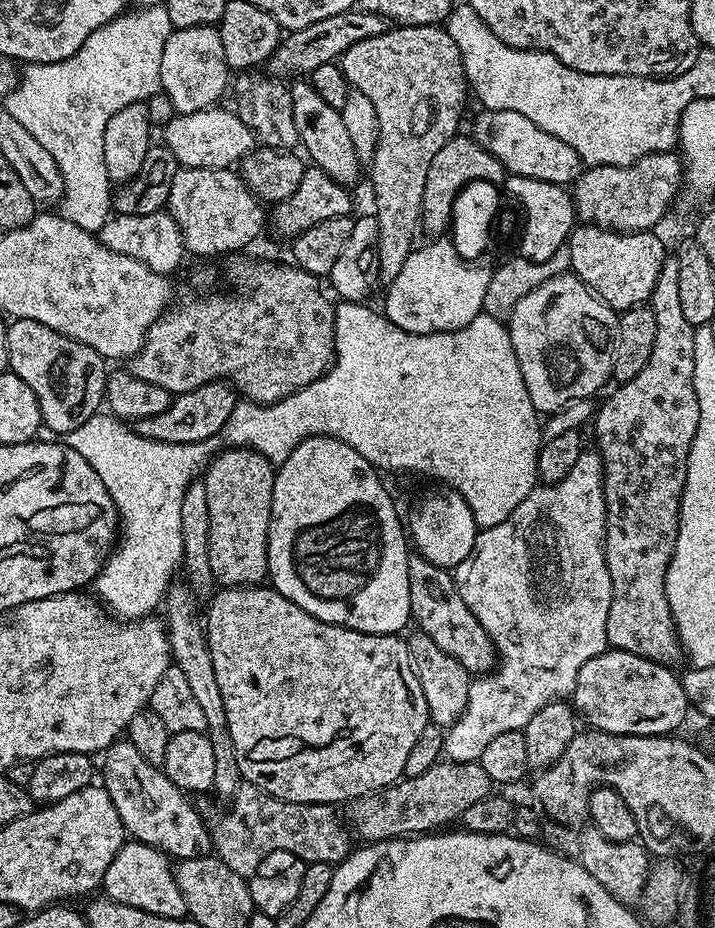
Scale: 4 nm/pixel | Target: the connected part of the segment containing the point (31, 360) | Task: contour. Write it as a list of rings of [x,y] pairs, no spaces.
[[[12,320],[8,324],[6,350],[10,371],[18,374],[18,378],[22,378],[22,382],[26,382],[30,390],[34,390],[34,398],[38,398],[38,410],[43,427],[54,430],[58,434],[67,434],[78,430],[78,426],[82,426],[86,418],[97,415],[101,411],[104,404],[106,361],[94,350],[90,350],[90,346],[74,338],[66,338],[66,334],[58,334],[58,330],[50,330],[50,326],[42,326],[42,322]]]

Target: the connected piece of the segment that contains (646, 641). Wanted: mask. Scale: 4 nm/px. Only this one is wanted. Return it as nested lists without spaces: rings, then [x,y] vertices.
[[[674,254],[665,255],[664,265],[658,274],[658,282],[654,282],[650,307],[654,310],[654,323],[658,326],[658,334],[654,334],[654,350],[642,366],[642,371],[630,378],[630,382],[613,387],[613,392],[604,400],[604,405],[597,407],[594,412],[596,424],[595,451],[599,452],[604,467],[604,497],[606,498],[606,538],[604,539],[604,553],[606,554],[606,570],[610,570],[610,586],[612,587],[612,601],[610,614],[606,618],[606,638],[608,648],[617,652],[638,654],[647,660],[659,664],[676,666],[682,660],[680,636],[676,633],[676,623],[670,614],[670,602],[666,602],[666,570],[672,557],[672,543],[676,541],[676,531],[680,525],[680,495],[686,482],[686,466],[694,434],[698,430],[698,398],[694,394],[694,334],[696,328],[686,322],[686,314],[682,311],[682,290],[678,287],[678,258]]]

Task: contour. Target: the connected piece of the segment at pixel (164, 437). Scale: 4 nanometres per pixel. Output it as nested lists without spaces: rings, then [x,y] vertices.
[[[211,380],[206,382],[206,386],[198,386],[189,392],[173,395],[172,405],[162,410],[162,414],[154,414],[150,418],[135,421],[134,429],[142,438],[150,438],[154,442],[171,444],[206,442],[219,436],[230,414],[234,414],[237,399],[236,389],[227,380]]]

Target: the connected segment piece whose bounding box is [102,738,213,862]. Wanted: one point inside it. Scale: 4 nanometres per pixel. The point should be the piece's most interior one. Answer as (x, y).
(154, 811)

